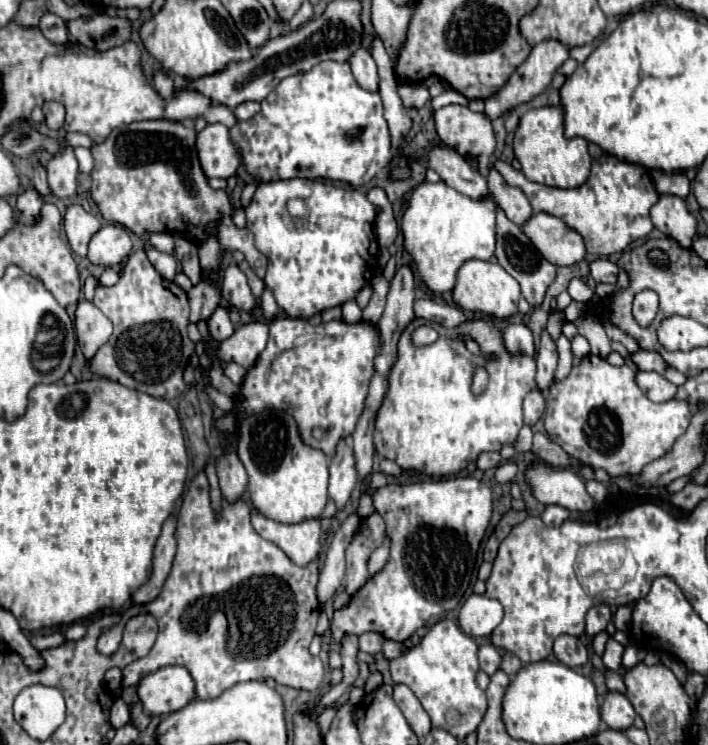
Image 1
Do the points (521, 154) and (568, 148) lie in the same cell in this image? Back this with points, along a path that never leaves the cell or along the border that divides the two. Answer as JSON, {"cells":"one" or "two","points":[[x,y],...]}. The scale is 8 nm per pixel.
{"cells":"one","points":[[558,145],[566,152]]}

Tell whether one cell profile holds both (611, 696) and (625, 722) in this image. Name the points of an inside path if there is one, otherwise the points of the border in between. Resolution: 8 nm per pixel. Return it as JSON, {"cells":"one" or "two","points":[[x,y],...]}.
{"cells":"one","points":[[617,716]]}

